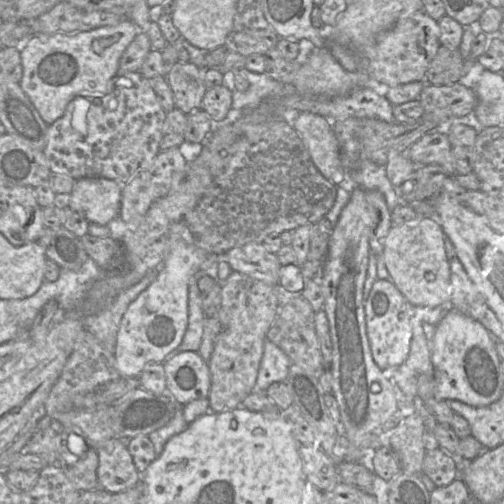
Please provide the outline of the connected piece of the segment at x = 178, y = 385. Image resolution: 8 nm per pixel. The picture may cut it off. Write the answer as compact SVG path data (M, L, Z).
M185 351L163 362L166 392L178 406L208 398L211 378L208 363L198 352Z

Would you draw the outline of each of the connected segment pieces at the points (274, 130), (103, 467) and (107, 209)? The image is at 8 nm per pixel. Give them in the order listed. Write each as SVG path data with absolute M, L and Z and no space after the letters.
M232 108L224 121L214 124L213 133L203 141L202 149L199 153L201 159L209 168L212 183L188 215L187 227L193 237L193 244L209 254L224 254L231 248L243 246L247 243L262 243L267 237L278 237L282 232L294 231L303 225L315 225L332 209L337 197L337 187L316 168L308 149L290 124L283 119L270 119L263 123L241 123L239 118L242 115L241 112Z
M111 439L97 450L97 478L100 489L116 494L140 483L140 473L134 465L126 442Z
M103 177L75 180L70 196L70 208L89 223L109 225L119 217L122 185L115 180Z

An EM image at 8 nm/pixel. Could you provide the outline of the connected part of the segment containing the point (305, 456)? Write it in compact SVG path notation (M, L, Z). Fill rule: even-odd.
M299 446L299 453L307 481L314 487L325 492L341 482L336 465L321 448Z

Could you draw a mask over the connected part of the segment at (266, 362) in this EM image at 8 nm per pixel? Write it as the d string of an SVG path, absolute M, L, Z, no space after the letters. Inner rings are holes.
M266 338L255 391L265 392L271 384L285 382L291 364L290 358Z

